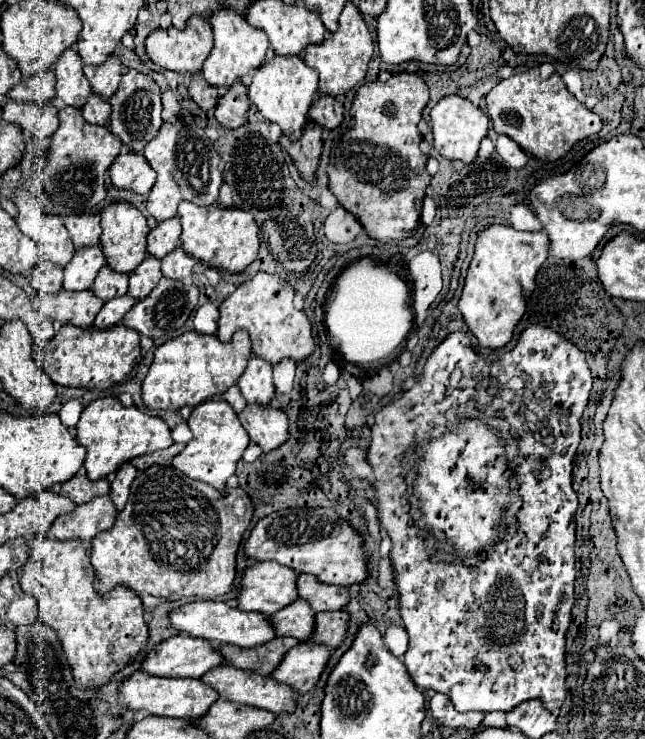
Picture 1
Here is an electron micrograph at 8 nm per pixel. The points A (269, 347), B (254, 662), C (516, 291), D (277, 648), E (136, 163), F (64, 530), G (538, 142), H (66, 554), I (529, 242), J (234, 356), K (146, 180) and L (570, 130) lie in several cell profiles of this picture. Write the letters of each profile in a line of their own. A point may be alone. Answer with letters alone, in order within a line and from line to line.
A
B D
C I
E K
F
G L
H
J

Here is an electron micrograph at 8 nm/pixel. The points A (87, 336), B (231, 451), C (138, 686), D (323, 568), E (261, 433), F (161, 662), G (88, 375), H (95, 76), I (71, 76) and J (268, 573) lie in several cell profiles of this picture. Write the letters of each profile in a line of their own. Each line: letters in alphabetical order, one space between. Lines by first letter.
A G
B
C
D
E
F
H
I
J

